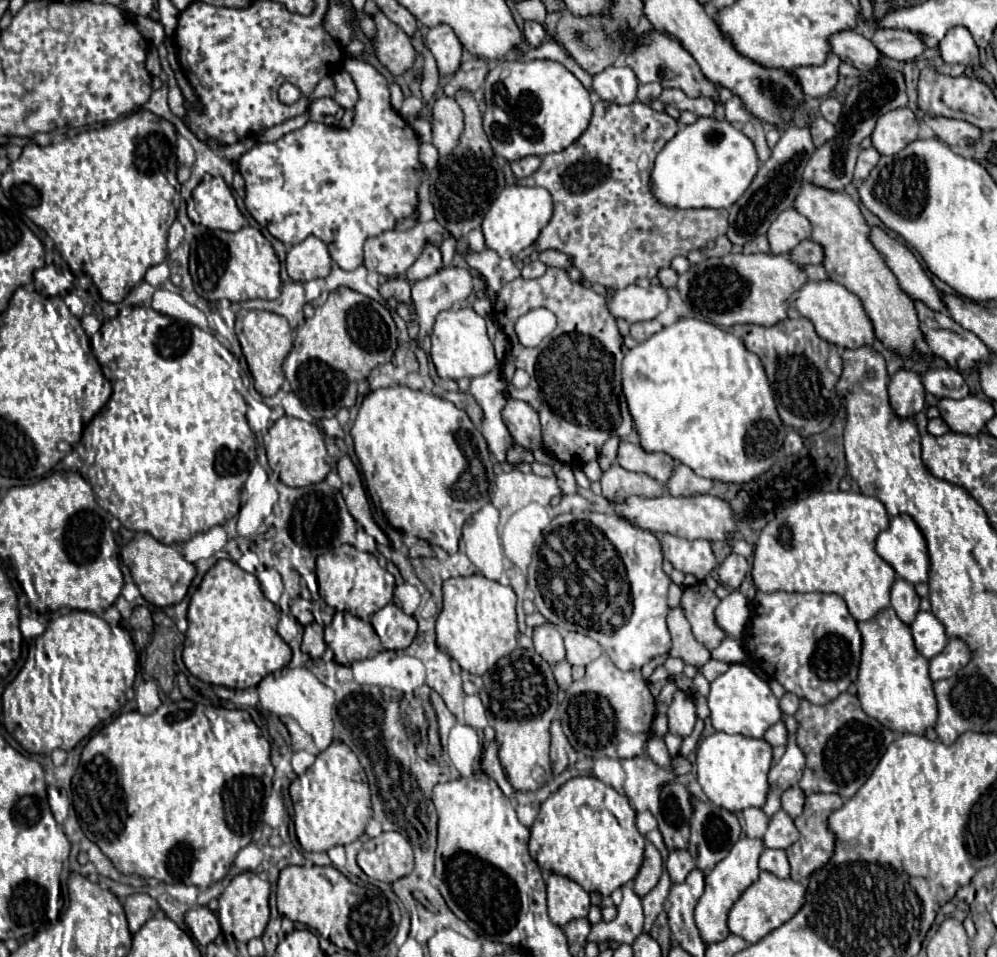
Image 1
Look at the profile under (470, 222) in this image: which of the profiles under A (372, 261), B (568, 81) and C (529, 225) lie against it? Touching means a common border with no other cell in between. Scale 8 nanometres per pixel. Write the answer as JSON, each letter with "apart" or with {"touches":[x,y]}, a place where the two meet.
{"A":{"touches":[443,226]},"B":{"touches":[488,139]},"C":{"touches":[490,205]}}

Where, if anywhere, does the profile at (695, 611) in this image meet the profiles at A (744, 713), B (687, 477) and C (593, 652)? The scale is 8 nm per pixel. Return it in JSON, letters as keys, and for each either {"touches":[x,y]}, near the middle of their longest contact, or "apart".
{"A":"apart","B":"apart","C":"apart"}

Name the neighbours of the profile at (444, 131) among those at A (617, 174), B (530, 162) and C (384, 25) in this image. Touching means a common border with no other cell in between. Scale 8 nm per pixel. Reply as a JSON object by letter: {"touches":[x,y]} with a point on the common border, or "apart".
{"A":"apart","B":"apart","C":"apart"}

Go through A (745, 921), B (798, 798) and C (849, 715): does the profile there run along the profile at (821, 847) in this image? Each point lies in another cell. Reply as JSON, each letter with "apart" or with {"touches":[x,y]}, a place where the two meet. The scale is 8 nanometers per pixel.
{"A":{"touches":[796,880]},"B":{"touches":[802,809]},"C":{"touches":[828,792]}}

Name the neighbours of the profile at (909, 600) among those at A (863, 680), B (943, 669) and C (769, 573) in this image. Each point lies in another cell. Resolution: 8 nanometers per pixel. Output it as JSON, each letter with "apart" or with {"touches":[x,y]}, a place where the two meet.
{"A":{"touches":[898,617]},"B":"apart","C":{"touches":[889,592]}}

